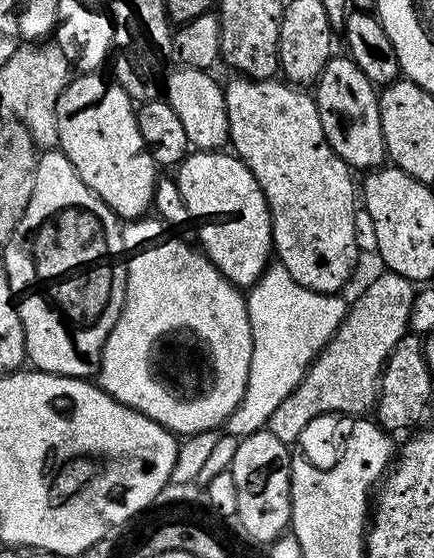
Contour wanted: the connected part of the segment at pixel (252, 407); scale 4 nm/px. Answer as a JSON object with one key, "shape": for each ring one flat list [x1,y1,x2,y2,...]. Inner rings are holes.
{"shape":[[277,262,267,267,245,297,252,330,252,362,248,382,244,398,226,420,225,434,220,436,200,470,197,483,202,486,229,469,236,454,238,438,251,436,253,432,263,431,267,427,272,410,276,410,276,406,280,406,280,402,284,402,284,398,288,398,288,394,292,394,292,390,302,381,311,362,342,324,348,307,347,301,341,300,341,295,313,292,300,286,300,282,296,282,296,278,292,278,292,274,288,274,288,270]]}

